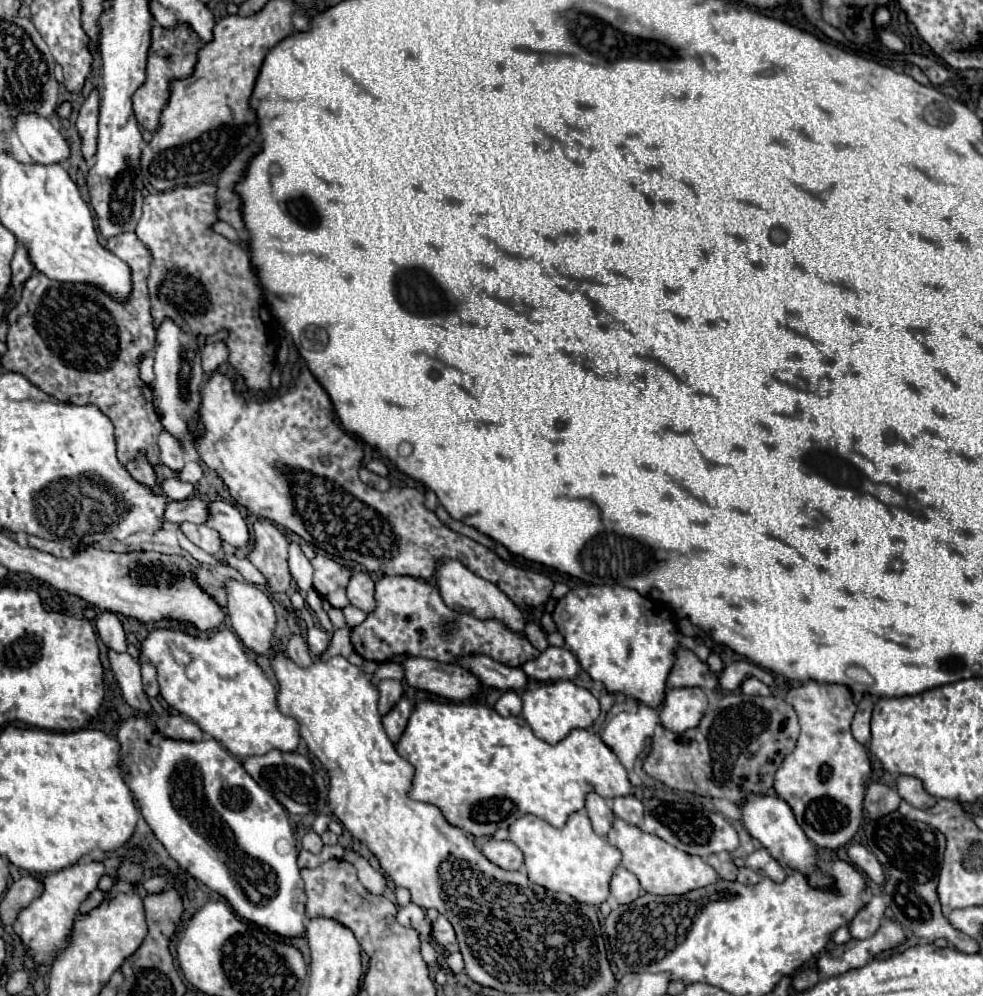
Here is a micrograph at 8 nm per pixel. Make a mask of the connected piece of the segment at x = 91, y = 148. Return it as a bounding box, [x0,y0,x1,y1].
[76,89,100,161]

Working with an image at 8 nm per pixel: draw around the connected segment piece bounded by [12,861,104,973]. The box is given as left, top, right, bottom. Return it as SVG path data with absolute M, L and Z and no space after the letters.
M92 861L92 863L76 863L76 865L66 867L66 869L60 869L60 871L54 871L54 873L38 877L42 887L44 887L42 895L36 897L28 907L20 909L20 913L18 913L18 917L16 917L12 927L20 935L22 943L34 955L34 961L38 963L36 969L40 973L48 971L44 961L54 957L58 949L66 947L66 935L72 929L74 915L78 913L78 907L88 897L88 893L96 889L98 879L102 875L104 875L102 861Z

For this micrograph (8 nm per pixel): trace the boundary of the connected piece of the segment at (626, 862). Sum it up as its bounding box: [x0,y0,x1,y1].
[608,819,718,895]

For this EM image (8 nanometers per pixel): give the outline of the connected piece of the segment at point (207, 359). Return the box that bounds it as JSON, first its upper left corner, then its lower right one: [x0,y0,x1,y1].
[202,341,228,375]

